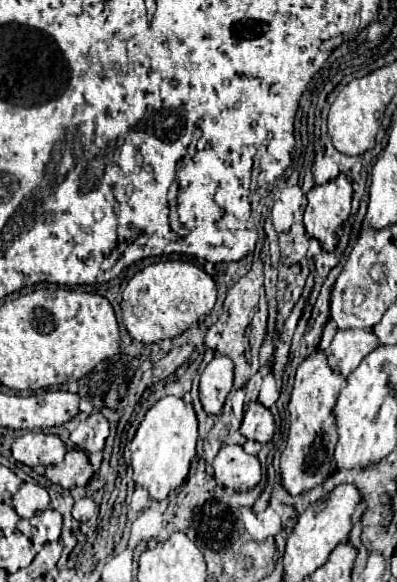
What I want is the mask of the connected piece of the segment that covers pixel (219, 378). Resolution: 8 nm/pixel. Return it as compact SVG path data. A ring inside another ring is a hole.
M216 355L200 375L200 401L204 411L216 415L222 411L226 395L232 389L234 363L226 355Z

